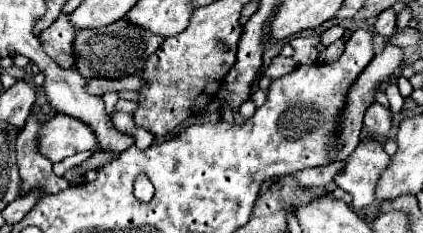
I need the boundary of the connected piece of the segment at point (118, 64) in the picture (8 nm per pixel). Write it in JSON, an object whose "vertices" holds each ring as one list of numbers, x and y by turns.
{"vertices":[[117,20,109,26,91,28,91,30,77,30,73,40,73,56,75,56,75,70,83,78,123,78,141,74,147,62,147,56,153,54,163,42,163,36,149,34,147,30,133,26,129,20]]}

